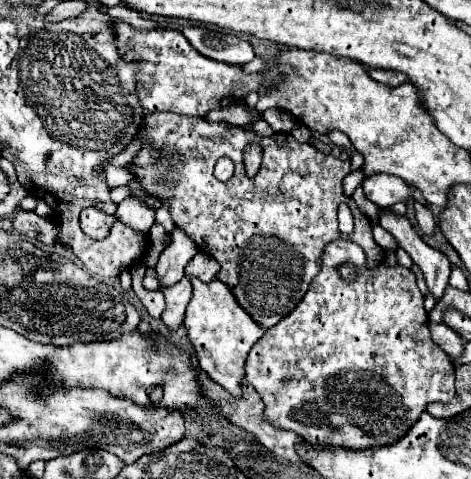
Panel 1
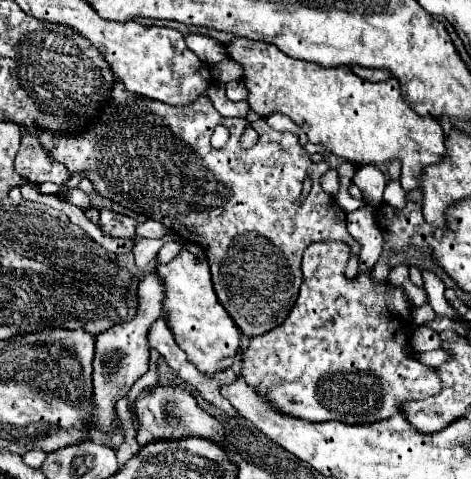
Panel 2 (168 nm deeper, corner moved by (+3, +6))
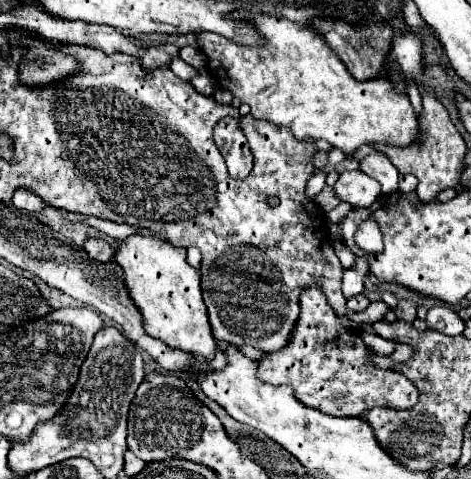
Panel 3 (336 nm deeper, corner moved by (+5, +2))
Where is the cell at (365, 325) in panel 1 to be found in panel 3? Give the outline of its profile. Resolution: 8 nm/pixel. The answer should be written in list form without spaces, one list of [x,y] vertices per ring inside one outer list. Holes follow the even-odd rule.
[[[313,281],[301,291],[301,313],[285,347],[265,353],[259,359],[257,379],[273,385],[289,385],[295,397],[331,417],[359,417],[373,407],[411,409],[419,401],[417,387],[393,369],[379,369],[371,363],[373,351],[365,345],[361,333],[349,333],[339,323],[339,315],[329,305],[321,285]]]

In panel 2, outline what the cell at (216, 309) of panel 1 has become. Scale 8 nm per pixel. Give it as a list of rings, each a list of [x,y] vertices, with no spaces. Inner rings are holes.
[[[183,249],[167,265],[157,265],[155,273],[165,285],[163,313],[167,313],[167,325],[177,345],[187,353],[189,361],[209,377],[219,369],[231,367],[237,355],[241,331],[217,301],[207,261],[199,261],[195,255]]]

